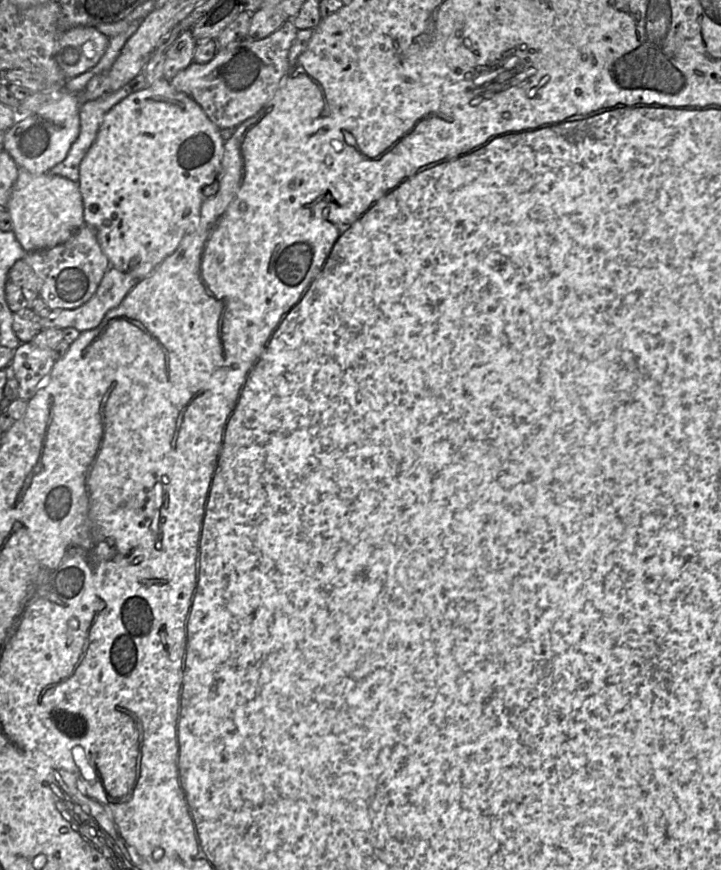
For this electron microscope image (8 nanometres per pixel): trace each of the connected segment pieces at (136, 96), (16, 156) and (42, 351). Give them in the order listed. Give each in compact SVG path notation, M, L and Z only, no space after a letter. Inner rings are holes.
M162 78L158 81L156 81L154 84L146 87L145 89L136 91L131 93L130 95L128 95L127 97L125 97L124 99L122 99L119 103L117 103L116 105L114 105L103 117L103 121L99 127L99 130L97 132L97 136L93 142L93 144L91 145L91 147L89 148L87 154L85 155L85 157L83 158L81 164L80 164L80 170L79 170L79 189L80 189L80 193L82 196L82 200L83 200L83 205L84 205L84 222L85 225L89 225L90 227L92 227L96 233L96 237L98 240L98 243L101 247L101 250L103 251L103 253L107 256L109 262L110 262L110 267L114 267L132 277L134 277L135 279L141 280L144 279L145 277L147 277L148 275L150 275L161 263L163 260L165 260L168 256L170 256L179 246L179 244L182 242L182 240L184 239L184 237L186 236L186 234L193 228L193 226L196 224L199 215L200 215L200 211L201 211L201 206L203 201L205 200L205 195L211 195L211 193L213 192L213 190L216 188L217 186L217 191L219 189L219 182L218 182L218 176L219 176L219 172L220 172L220 167L221 167L221 161L222 161L222 157L223 157L223 152L224 152L224 140L222 138L221 135L221 129L219 129L210 119L209 117L206 115L206 113L204 112L204 110L201 108L201 106L190 96L186 95L185 93L182 92L178 92L177 90L175 90L173 88L173 86L171 85L170 81Z
M67 90L56 93L53 100L35 110L25 119L14 123L4 135L6 150L20 168L33 174L47 173L61 163L80 131L80 99Z
M32 342L20 343L9 364L10 375L19 383L18 398L30 400L45 382L54 363L52 349L38 347Z

